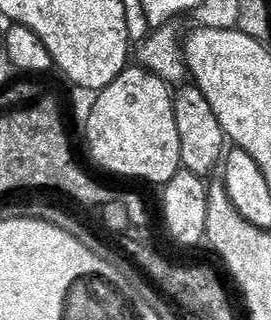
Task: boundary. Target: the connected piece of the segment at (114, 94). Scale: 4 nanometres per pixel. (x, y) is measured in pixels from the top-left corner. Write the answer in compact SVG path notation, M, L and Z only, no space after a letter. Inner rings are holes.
M128 66L121 75L94 97L87 112L87 148L91 156L107 172L115 176L128 176L131 180L144 180L147 184L164 186L179 171L181 147L177 126L171 112L172 89L166 80L157 78L146 68Z

